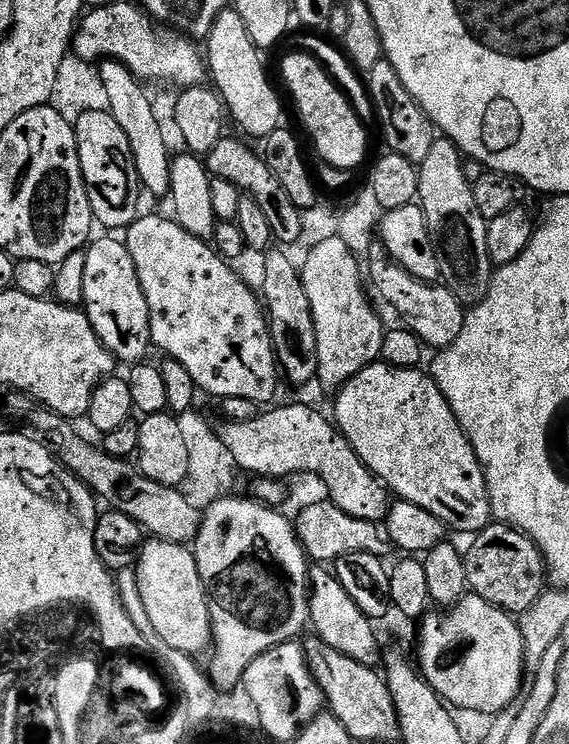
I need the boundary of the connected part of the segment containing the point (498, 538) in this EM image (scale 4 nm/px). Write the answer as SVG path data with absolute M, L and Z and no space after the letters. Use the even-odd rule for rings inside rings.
M493 522L475 537L476 540L463 553L466 584L471 595L498 606L509 614L519 614L530 609L546 591L544 555L528 536L516 528Z

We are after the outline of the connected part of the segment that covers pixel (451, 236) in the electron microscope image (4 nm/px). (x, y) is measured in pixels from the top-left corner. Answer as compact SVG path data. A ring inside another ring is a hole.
M437 138L418 168L422 173L418 178L418 203L424 211L426 230L438 258L443 287L449 288L461 304L477 304L488 292L494 269L486 254L488 221L478 214L472 184L462 174L462 153L451 140Z

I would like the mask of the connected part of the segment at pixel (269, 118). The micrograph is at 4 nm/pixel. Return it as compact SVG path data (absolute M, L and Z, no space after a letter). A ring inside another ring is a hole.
M225 10L218 14L210 34L206 37L206 68L210 73L211 83L215 91L220 93L227 115L245 132L245 137L253 136L256 142L263 141L265 136L274 134L276 128L281 127L280 120L280 100L276 97L276 92L272 89L272 84L268 81L268 72L264 69L264 60L261 49L257 48L254 38L250 38L250 30L246 30L246 22L242 22L242 14L235 10Z

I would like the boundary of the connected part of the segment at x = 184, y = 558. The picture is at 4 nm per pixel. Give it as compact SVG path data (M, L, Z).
M148 538L136 557L134 567L146 615L150 617L150 626L158 630L158 638L162 638L166 646L174 646L174 650L182 650L193 658L199 657L199 652L207 653L212 642L212 619L208 613L208 596L204 593L204 583L198 574L195 551L182 544Z

